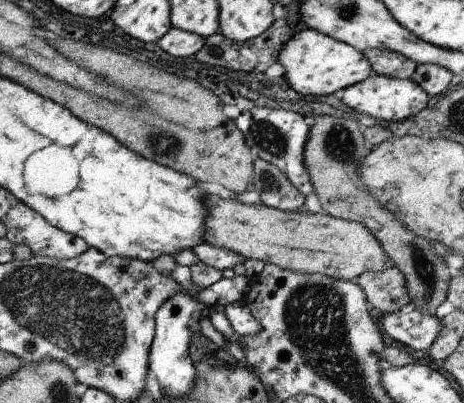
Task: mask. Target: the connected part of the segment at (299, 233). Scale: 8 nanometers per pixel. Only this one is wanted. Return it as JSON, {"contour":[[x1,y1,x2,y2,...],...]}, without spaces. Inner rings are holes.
{"contour":[[206,194,207,244,213,244,286,270,325,274,338,280,355,281,365,272,385,270,387,258,373,232,359,222,343,220,325,212,286,212,263,204,241,204,236,199]]}

